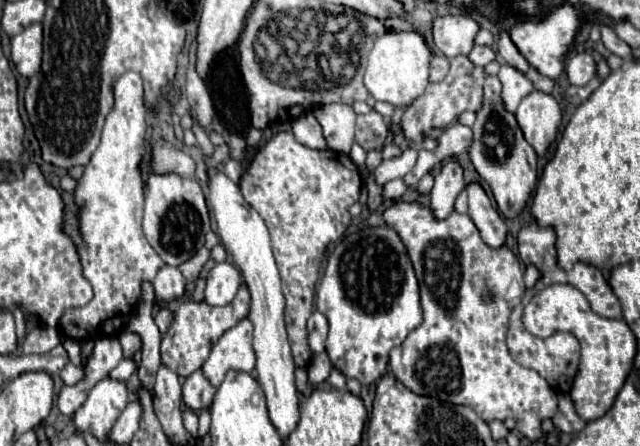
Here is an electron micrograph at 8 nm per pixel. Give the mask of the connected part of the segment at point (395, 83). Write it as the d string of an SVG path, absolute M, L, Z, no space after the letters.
M385 33L379 37L369 53L367 69L365 69L365 87L369 89L375 101L389 103L397 109L405 109L417 97L423 95L429 85L429 63L431 51L425 45L423 37L417 33Z

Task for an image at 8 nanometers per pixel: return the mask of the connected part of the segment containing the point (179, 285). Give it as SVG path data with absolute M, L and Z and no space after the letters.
M163 265L153 279L153 291L155 291L155 301L157 303L169 303L183 295L185 291L185 279L177 267Z

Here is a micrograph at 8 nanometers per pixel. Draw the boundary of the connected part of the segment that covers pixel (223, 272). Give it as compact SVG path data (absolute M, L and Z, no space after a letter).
M217 263L205 279L205 303L227 305L237 295L241 283L239 271L231 263Z

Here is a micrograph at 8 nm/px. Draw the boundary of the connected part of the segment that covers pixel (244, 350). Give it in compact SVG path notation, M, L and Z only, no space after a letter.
M243 319L237 327L229 329L223 333L223 337L217 341L217 345L211 349L211 355L209 359L203 363L201 371L203 375L207 377L207 381L213 385L213 387L219 387L225 373L235 369L235 371L245 371L245 373L251 373L253 367L255 367L255 353L253 353L253 345L251 345L251 339L253 339L253 327L251 327L251 321L249 319Z

